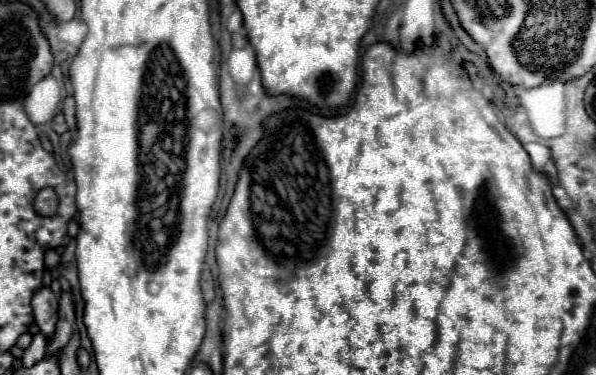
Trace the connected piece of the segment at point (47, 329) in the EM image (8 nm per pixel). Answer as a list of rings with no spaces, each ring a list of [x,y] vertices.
[[[41,287],[33,295],[33,315],[35,315],[35,323],[39,325],[39,329],[41,329],[41,333],[45,335],[47,341],[51,341],[53,335],[55,335],[57,307],[59,307],[59,299],[53,295],[53,291],[49,287]]]

